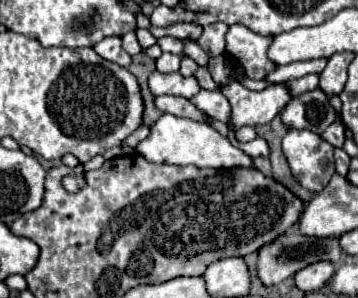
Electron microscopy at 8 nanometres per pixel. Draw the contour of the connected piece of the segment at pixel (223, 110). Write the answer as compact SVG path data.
M201 90L197 96L191 98L191 102L205 114L209 114L211 118L225 122L229 126L229 138L233 138L233 126L231 126L231 106L227 102L227 98L223 96L223 92L219 90Z

